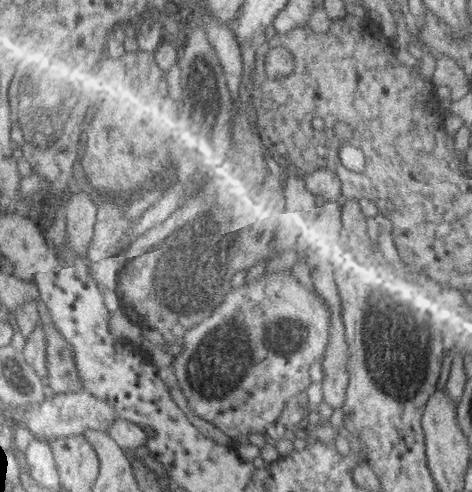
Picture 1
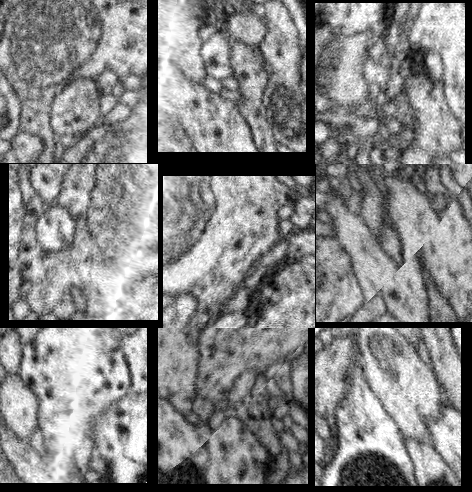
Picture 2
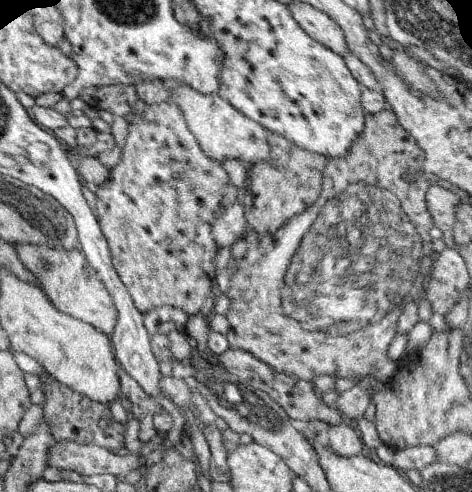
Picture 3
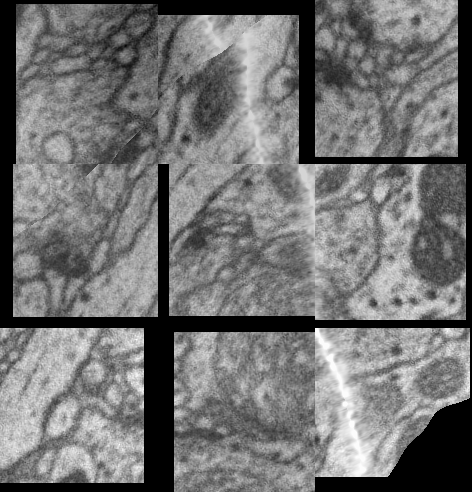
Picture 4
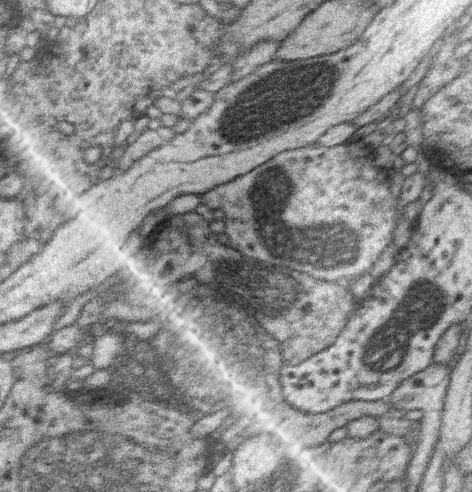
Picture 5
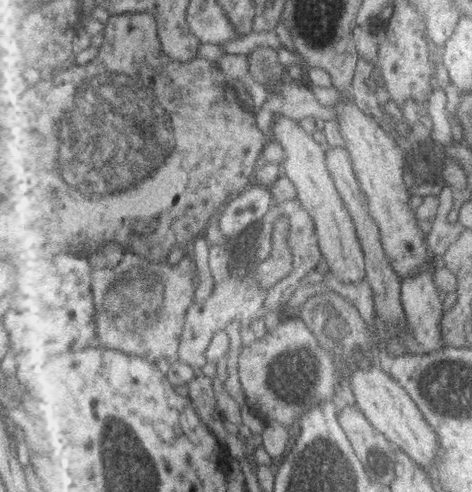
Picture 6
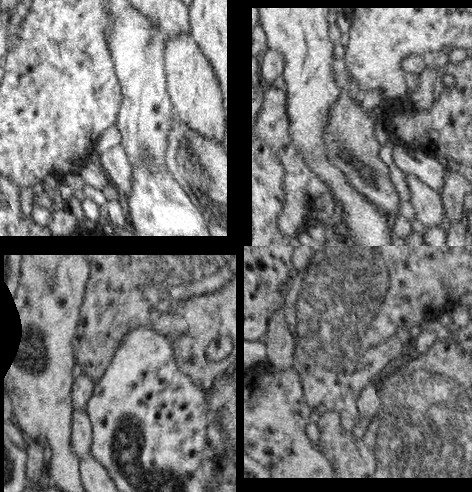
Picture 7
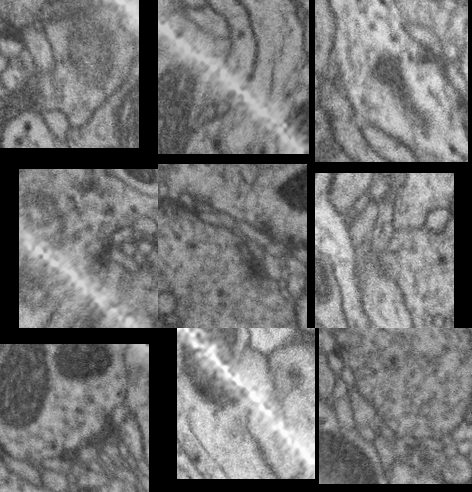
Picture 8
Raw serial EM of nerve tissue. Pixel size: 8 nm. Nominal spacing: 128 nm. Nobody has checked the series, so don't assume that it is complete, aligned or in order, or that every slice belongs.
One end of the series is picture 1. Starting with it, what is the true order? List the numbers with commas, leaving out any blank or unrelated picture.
1, 8, 5, 4, 7, 3, 2, 6

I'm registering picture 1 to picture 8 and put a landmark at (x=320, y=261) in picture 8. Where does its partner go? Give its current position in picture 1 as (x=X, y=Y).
(x=208, y=66)

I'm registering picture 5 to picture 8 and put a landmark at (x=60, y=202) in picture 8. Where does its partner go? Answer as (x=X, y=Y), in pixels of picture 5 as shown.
(x=37, y=455)

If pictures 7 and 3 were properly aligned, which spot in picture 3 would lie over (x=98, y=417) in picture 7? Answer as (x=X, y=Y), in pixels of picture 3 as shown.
(x=346, y=78)

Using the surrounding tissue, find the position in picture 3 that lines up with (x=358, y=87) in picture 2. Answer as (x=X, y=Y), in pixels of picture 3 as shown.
(x=218, y=476)

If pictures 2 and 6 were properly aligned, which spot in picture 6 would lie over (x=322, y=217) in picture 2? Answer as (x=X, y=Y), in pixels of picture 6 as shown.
(x=293, y=182)

